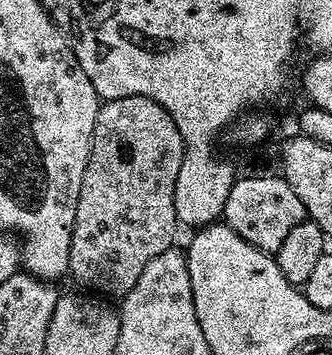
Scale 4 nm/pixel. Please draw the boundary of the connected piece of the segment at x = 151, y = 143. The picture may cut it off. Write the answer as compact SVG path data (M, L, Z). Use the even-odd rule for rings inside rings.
M124 97L105 101L95 119L95 131L91 139L91 155L87 159L87 171L83 171L83 187L79 187L79 203L73 220L70 278L74 277L82 290L105 299L123 299L135 287L143 267L155 255L174 248L173 236L179 230L175 213L175 179L182 166L186 138L175 127L175 119L146 97Z

